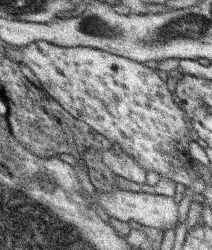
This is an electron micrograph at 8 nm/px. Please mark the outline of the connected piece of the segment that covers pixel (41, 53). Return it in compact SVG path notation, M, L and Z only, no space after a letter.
M38 41L18 49L23 56L21 62L32 70L48 95L54 97L74 117L87 124L87 127L100 132L111 142L119 143L121 149L132 155L146 171L158 173L161 178L168 179L175 168L183 167L185 162L192 163L188 146L195 141L196 135L184 115L184 110L174 98L176 92L168 88L166 78L162 78L158 70L148 68L146 64L134 59L94 47L66 47Z

